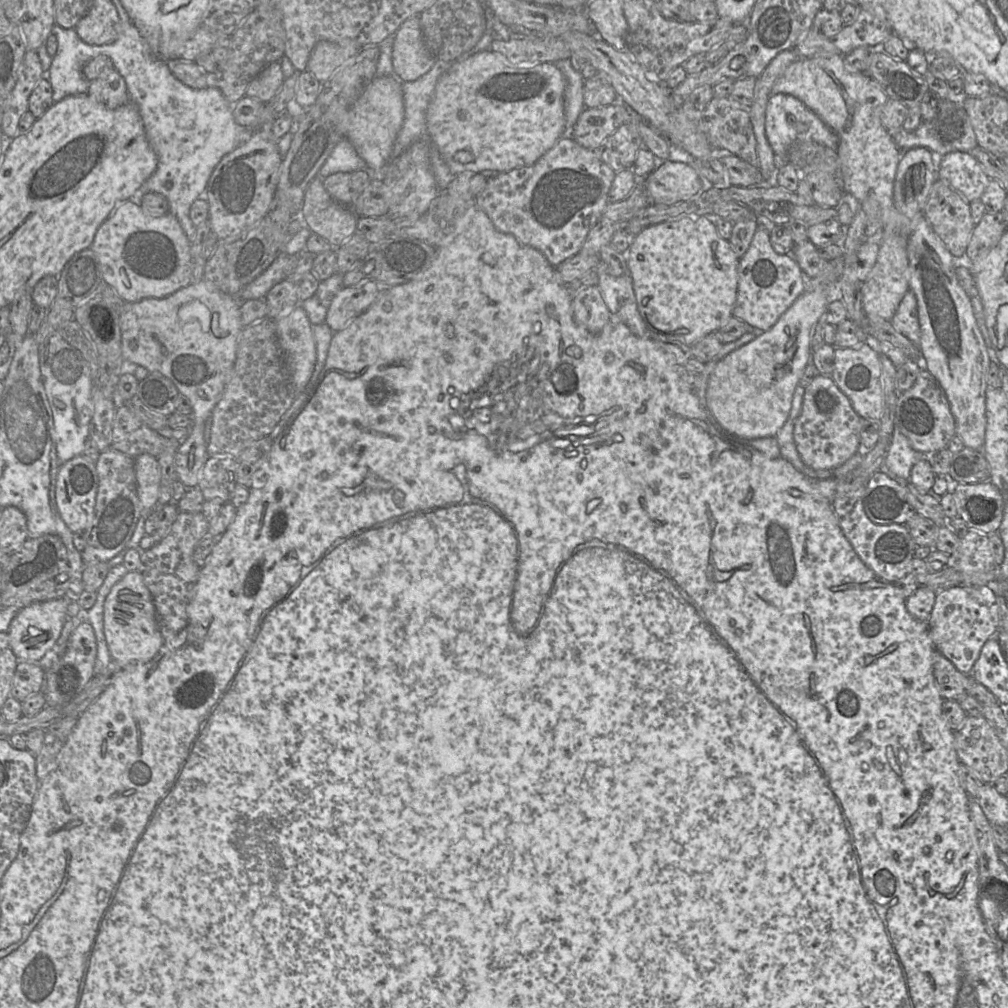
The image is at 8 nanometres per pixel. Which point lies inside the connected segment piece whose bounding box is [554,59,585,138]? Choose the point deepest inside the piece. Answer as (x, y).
(573, 96)

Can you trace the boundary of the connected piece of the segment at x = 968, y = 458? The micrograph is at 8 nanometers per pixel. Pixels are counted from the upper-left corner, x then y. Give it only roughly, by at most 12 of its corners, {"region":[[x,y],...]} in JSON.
{"region":[[982,452],[952,454],[947,475],[959,484],[990,480]]}

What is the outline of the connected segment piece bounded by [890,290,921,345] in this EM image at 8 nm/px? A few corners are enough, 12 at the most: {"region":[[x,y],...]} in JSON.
{"region":[[907,291],[890,322],[896,331],[920,344],[918,305]]}

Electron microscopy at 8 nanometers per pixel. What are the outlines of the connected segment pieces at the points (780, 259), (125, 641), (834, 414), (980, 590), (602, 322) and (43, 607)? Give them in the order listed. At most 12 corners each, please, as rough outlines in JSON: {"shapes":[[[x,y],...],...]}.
{"shapes":[[[758,226],[739,260],[732,315],[768,331],[806,290]],[[128,571],[104,602],[110,655],[122,669],[164,646],[151,593]],[[831,376],[805,388],[794,425],[802,462],[843,465],[862,417]],[[988,586],[938,592],[935,650],[964,674],[1000,629]],[[597,285],[572,299],[574,319],[591,333],[613,319]],[[66,597],[19,610],[9,628],[18,661],[39,662],[67,620]]]}

